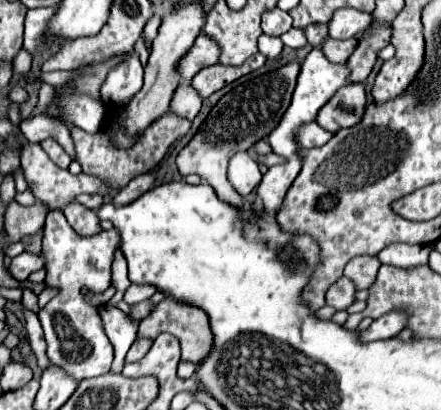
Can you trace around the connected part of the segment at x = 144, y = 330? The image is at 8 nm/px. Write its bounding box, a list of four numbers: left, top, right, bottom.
[137,297,213,365]

